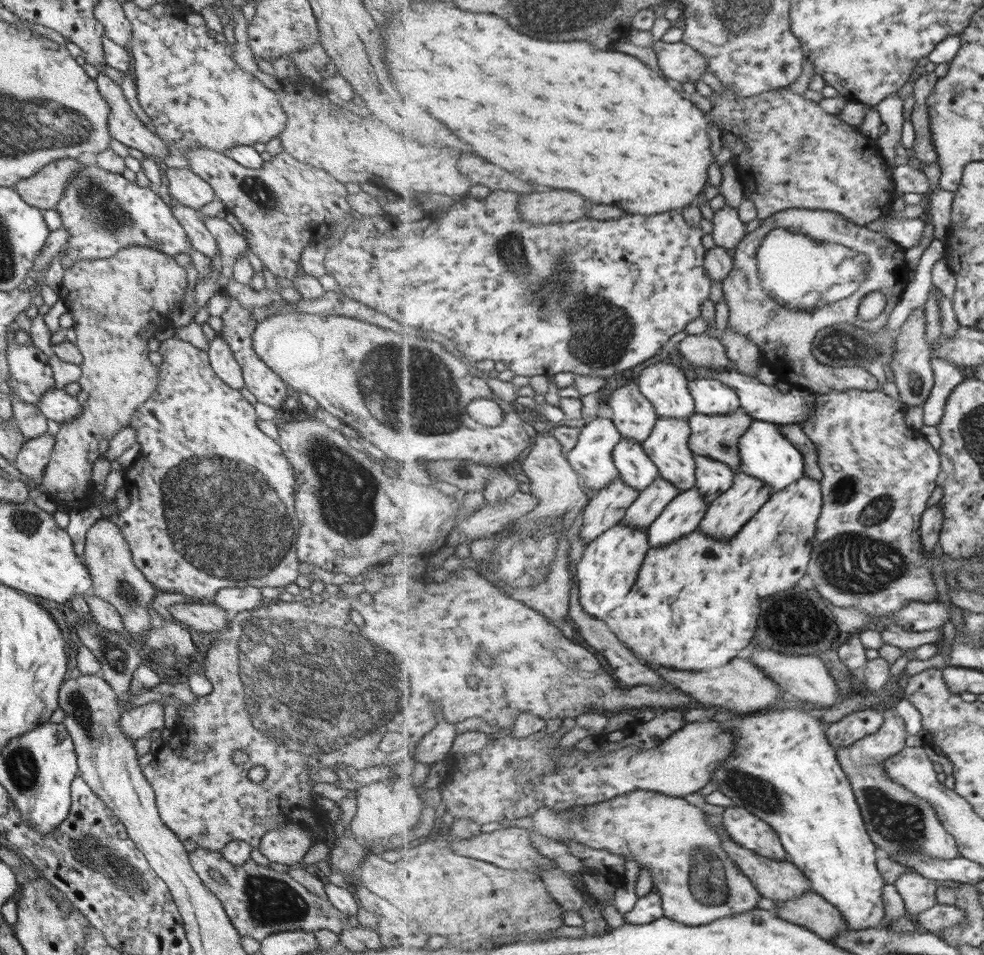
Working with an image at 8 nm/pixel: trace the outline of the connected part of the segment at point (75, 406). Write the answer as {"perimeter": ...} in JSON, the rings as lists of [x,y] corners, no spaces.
{"perimeter":[[[63,389],[46,390],[39,398],[36,408],[41,414],[60,425],[76,417],[81,411],[81,405],[74,396],[65,393]]]}

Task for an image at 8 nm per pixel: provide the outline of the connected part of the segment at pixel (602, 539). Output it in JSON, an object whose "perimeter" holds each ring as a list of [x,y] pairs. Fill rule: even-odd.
{"perimeter":[[[621,522],[590,542],[578,562],[578,583],[581,606],[597,620],[606,621],[609,614],[621,607],[640,577],[642,566],[651,548],[647,529],[638,529]]]}

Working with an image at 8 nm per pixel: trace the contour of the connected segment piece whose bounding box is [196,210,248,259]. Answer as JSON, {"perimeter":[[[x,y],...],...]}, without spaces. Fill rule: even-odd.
{"perimeter":[[[199,210],[196,211],[200,218],[200,227],[207,228],[215,239],[219,253],[229,258],[245,258],[245,251],[248,250],[246,240],[241,237],[225,219],[217,217],[200,216]]]}

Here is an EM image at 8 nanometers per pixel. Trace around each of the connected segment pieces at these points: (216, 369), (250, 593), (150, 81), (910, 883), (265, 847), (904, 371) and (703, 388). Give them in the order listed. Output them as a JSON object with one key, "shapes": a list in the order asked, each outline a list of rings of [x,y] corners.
{"shapes":[[[[216,335],[210,341],[206,355],[208,356],[208,363],[211,365],[213,372],[228,387],[239,391],[244,386],[239,365],[233,358],[229,345],[221,336]]],[[[254,586],[221,588],[210,599],[211,603],[215,603],[215,606],[219,606],[223,612],[229,615],[251,611],[262,606],[261,591]]],[[[125,1],[122,4],[124,17],[131,25],[132,35],[130,38],[129,49],[127,50],[133,56],[133,80],[136,92],[136,98],[143,112],[151,119],[154,133],[161,141],[171,145],[174,151],[185,151],[185,149],[195,149],[195,147],[205,150],[213,150],[223,153],[228,149],[237,147],[237,145],[253,147],[256,142],[266,143],[272,138],[276,138],[286,123],[286,114],[282,109],[278,96],[269,88],[266,88],[258,79],[255,79],[251,73],[245,73],[240,67],[235,65],[231,59],[231,47],[227,44],[217,43],[215,39],[209,37],[206,32],[204,21],[200,14],[187,12],[187,10],[178,10],[164,3],[154,2],[149,8],[139,8],[133,1]]],[[[921,873],[900,874],[893,884],[905,904],[905,909],[913,917],[933,908],[938,903],[939,885],[925,878]]],[[[279,825],[260,838],[257,850],[269,862],[293,865],[303,858],[314,841],[315,834],[307,834],[296,826]]],[[[916,308],[901,326],[896,338],[896,353],[891,356],[889,371],[895,378],[900,390],[900,401],[907,407],[922,407],[931,396],[935,384],[935,375],[932,367],[932,345],[927,344],[926,317],[924,308]]],[[[695,378],[691,382],[691,391],[698,414],[733,414],[741,408],[741,398],[737,391],[720,380]]]]}

